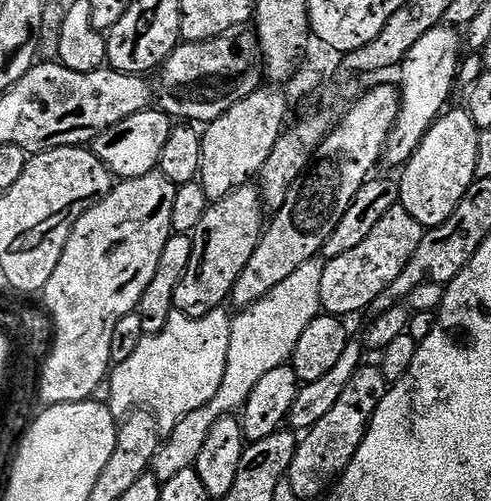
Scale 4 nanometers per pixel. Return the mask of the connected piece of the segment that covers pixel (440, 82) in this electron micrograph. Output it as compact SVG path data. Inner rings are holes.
M437 23L422 35L421 39L413 45L407 53L407 58L403 60L399 73L402 73L401 79L401 107L404 114L417 112L417 119L422 125L427 125L438 116L445 104L450 93L451 87L458 74L463 53L463 37L458 28L447 23Z

